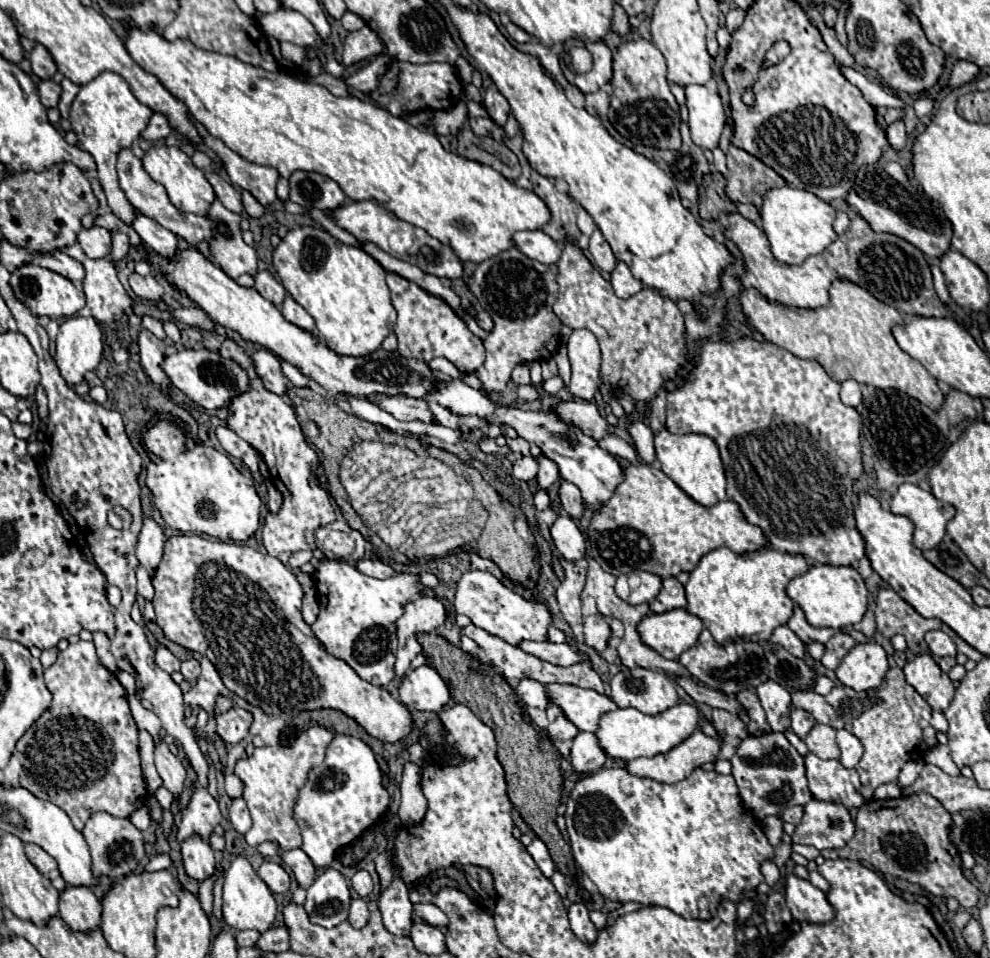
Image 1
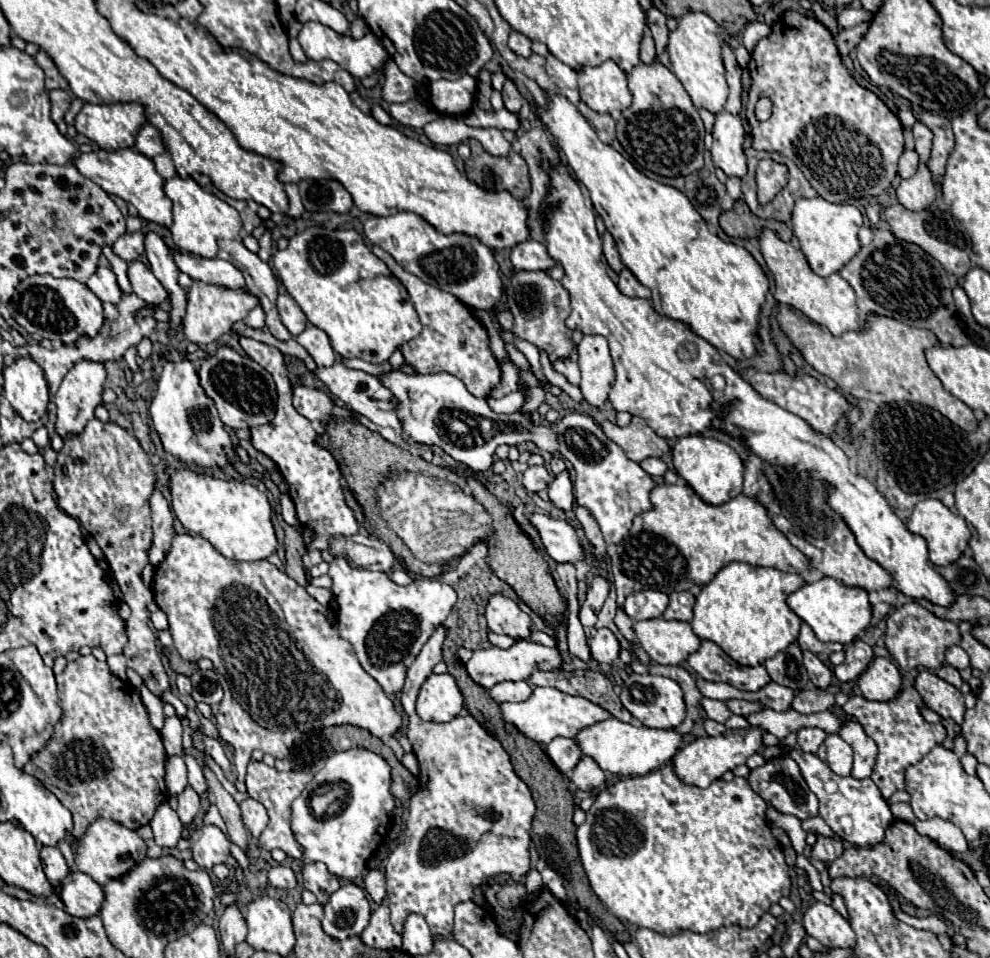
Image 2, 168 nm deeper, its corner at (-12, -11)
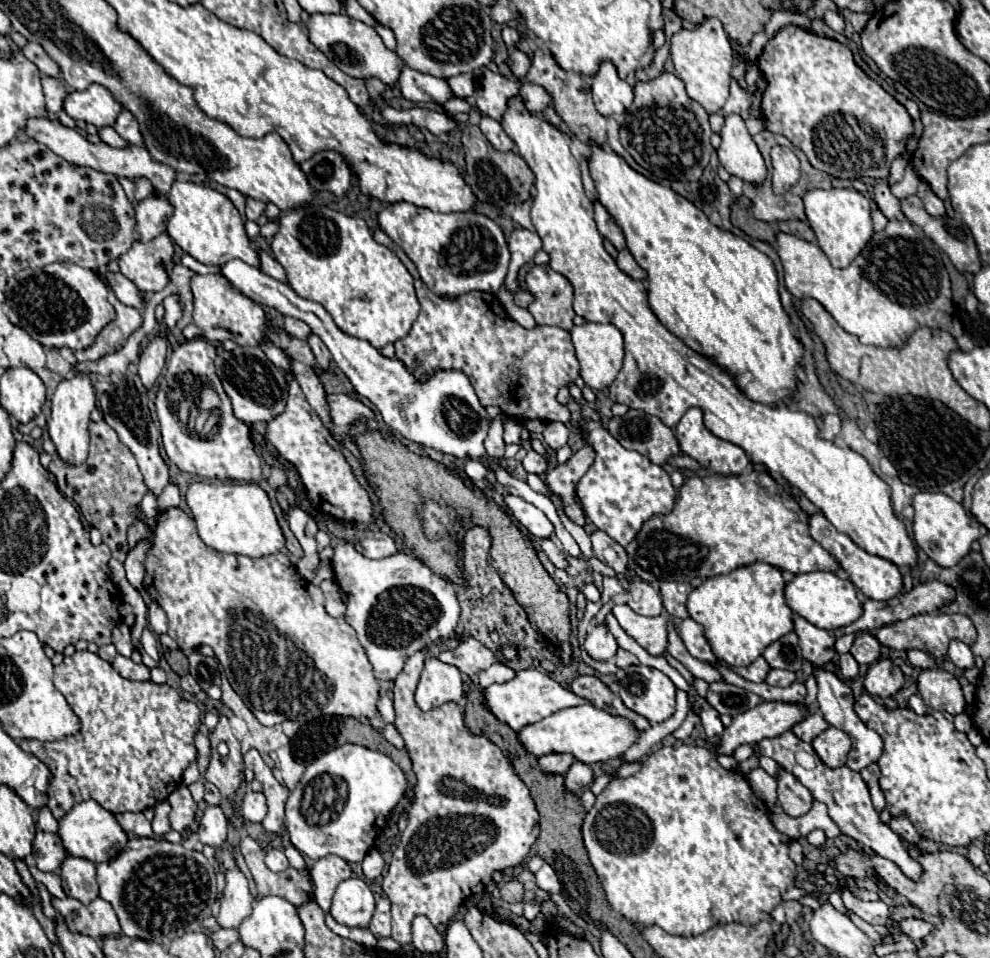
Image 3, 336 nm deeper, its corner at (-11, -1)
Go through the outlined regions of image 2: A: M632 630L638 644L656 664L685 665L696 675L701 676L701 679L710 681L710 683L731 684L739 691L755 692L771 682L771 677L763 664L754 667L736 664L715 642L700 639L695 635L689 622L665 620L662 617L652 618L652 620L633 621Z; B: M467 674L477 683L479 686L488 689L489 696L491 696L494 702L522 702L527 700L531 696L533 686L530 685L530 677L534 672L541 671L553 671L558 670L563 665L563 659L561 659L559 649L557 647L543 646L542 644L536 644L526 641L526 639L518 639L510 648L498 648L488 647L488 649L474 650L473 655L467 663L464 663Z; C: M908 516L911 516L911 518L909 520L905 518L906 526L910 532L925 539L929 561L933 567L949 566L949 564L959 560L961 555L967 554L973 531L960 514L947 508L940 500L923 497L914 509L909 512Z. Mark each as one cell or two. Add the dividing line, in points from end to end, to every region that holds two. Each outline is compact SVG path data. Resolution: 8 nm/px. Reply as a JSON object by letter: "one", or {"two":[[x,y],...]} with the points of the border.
{"A":{"two":[[701,639],[698,647],[686,659],[685,664]]},"B":{"two":[[528,682],[526,680],[503,680],[495,683],[488,689]]},"C":"one"}

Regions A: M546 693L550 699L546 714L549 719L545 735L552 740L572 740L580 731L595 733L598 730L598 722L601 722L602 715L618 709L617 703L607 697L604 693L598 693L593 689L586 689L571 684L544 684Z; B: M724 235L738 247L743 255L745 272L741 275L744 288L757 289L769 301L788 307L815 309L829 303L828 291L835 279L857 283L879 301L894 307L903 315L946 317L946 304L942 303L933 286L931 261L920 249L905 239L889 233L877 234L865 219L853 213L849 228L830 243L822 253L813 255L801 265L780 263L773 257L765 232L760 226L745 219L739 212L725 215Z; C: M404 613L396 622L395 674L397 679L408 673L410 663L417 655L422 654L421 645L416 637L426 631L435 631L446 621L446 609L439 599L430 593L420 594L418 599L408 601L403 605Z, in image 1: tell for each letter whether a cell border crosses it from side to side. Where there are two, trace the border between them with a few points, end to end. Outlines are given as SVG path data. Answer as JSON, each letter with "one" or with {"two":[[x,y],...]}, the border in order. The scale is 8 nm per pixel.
{"A":{"two":[[550,702],[553,701],[580,730]]},"B":"one","C":"one"}

